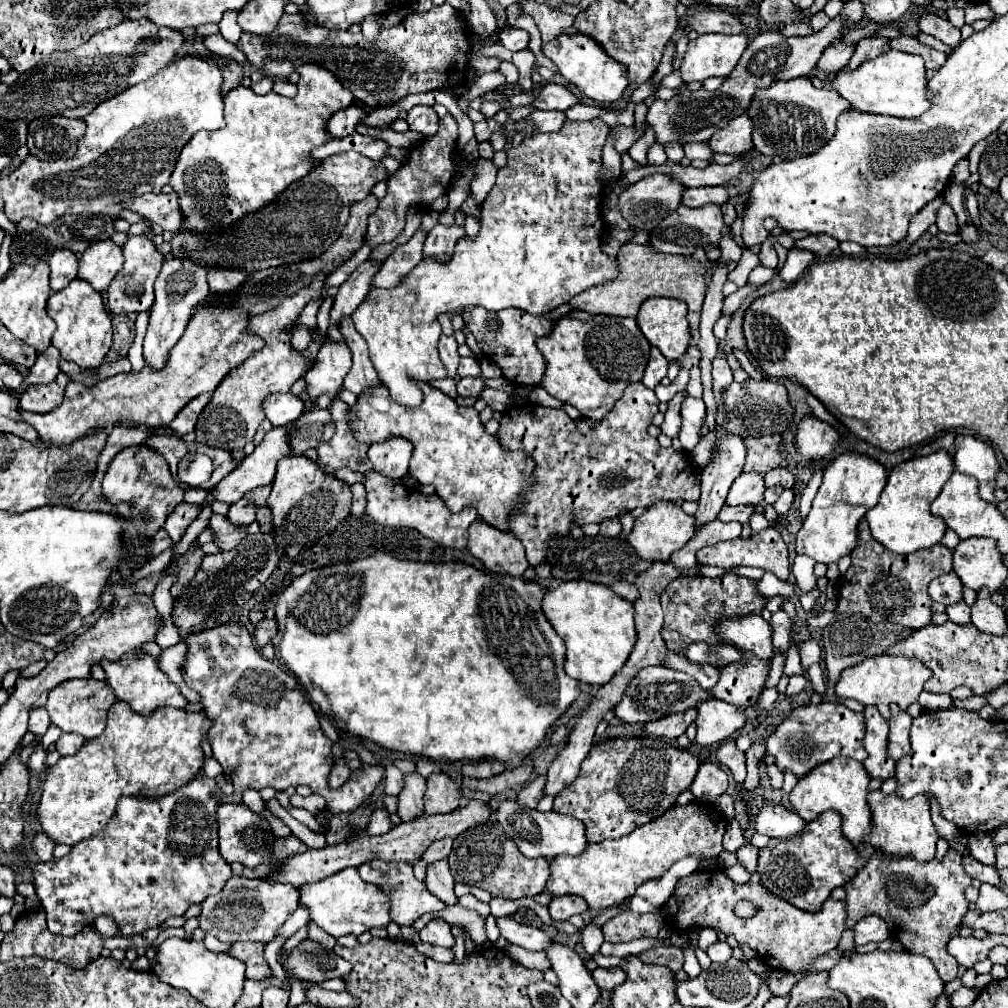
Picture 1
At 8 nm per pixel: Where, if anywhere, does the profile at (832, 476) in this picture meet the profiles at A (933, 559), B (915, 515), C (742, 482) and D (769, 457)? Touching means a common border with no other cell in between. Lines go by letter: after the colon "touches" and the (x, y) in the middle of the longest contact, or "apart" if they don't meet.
A: touches (857, 536)
B: touches (880, 494)
C: apart
D: apart

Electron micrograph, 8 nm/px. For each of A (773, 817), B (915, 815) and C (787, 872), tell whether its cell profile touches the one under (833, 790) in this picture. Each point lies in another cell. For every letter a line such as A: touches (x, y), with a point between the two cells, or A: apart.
A: touches (798, 814)
B: touches (870, 818)
C: touches (840, 827)

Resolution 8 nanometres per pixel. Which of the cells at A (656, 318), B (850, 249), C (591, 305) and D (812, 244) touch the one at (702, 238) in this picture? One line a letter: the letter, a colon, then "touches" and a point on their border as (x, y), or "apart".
A: apart
B: apart
C: touches (667, 252)
D: apart

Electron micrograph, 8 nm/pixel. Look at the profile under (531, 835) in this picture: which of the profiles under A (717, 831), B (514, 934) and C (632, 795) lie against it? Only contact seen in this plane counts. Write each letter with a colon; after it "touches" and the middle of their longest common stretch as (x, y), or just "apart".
A: touches (569, 854)
B: apart
C: touches (574, 818)

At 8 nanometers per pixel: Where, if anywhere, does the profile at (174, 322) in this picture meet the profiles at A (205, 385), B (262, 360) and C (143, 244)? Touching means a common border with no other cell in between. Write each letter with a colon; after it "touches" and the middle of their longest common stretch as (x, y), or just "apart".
A: touches (172, 347)
B: apart
C: touches (154, 281)

